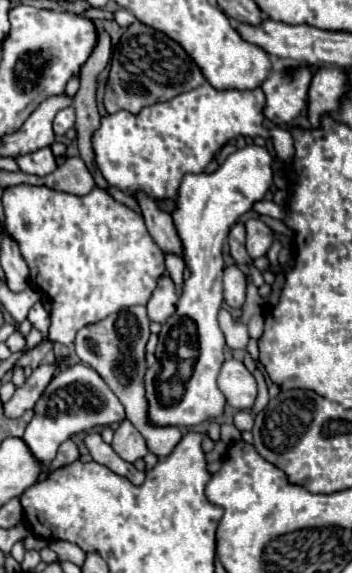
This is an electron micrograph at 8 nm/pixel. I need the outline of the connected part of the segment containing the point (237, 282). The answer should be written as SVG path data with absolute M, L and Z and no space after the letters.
M230 265L224 269L224 301L240 309L246 299L246 275L240 271L240 267Z

